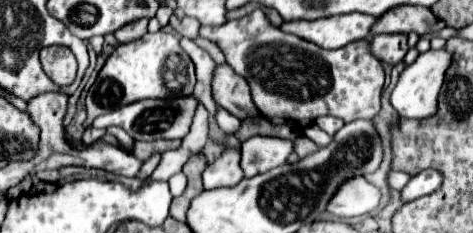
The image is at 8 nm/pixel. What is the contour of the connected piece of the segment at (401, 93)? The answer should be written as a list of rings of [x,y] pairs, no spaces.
[[[430,49],[422,55],[418,55],[418,59],[402,71],[400,81],[396,83],[396,87],[390,95],[390,105],[398,111],[400,117],[424,119],[424,117],[430,117],[430,115],[436,113],[438,91],[444,83],[444,73],[450,67],[450,61],[452,61],[452,55],[446,49],[438,49],[438,51]]]

